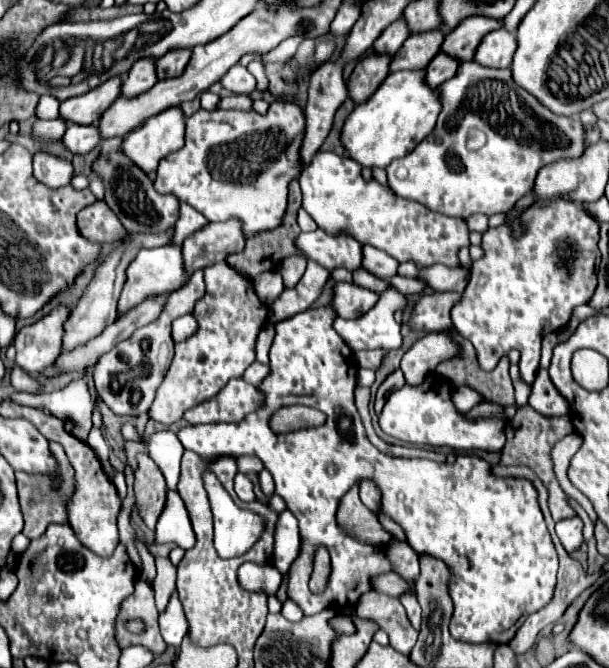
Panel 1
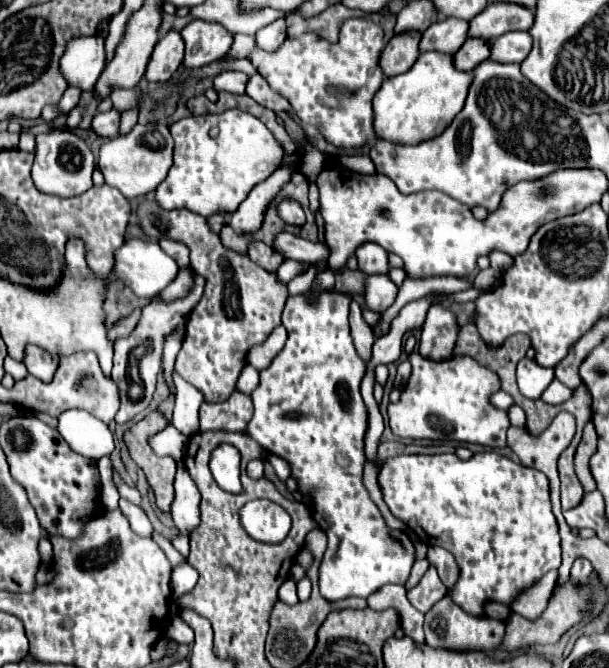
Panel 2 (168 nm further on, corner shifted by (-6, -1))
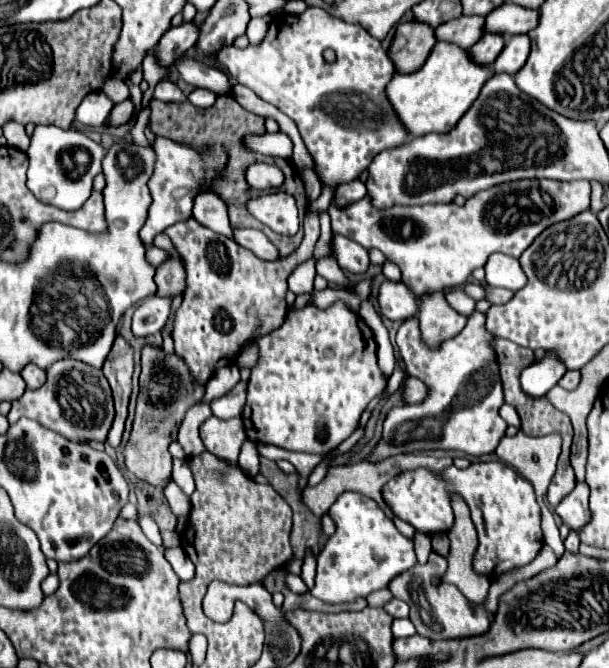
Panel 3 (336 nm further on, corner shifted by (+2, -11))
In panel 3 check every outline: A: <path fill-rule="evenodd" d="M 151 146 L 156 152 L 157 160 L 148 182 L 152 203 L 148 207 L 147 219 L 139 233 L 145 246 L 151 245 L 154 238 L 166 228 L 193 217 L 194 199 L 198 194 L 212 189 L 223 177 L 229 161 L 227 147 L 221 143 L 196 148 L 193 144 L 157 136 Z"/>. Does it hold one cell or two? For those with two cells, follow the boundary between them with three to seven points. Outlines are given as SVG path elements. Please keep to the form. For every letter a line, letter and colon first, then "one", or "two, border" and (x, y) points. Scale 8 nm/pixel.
A: one

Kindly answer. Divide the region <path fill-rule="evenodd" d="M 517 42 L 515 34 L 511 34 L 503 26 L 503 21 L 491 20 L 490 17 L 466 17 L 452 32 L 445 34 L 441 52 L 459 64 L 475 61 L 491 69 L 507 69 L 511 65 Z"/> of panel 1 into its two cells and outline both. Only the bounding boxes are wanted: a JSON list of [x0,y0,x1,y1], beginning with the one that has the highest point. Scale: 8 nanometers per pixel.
[[441,17,503,64],[473,26,516,69]]

